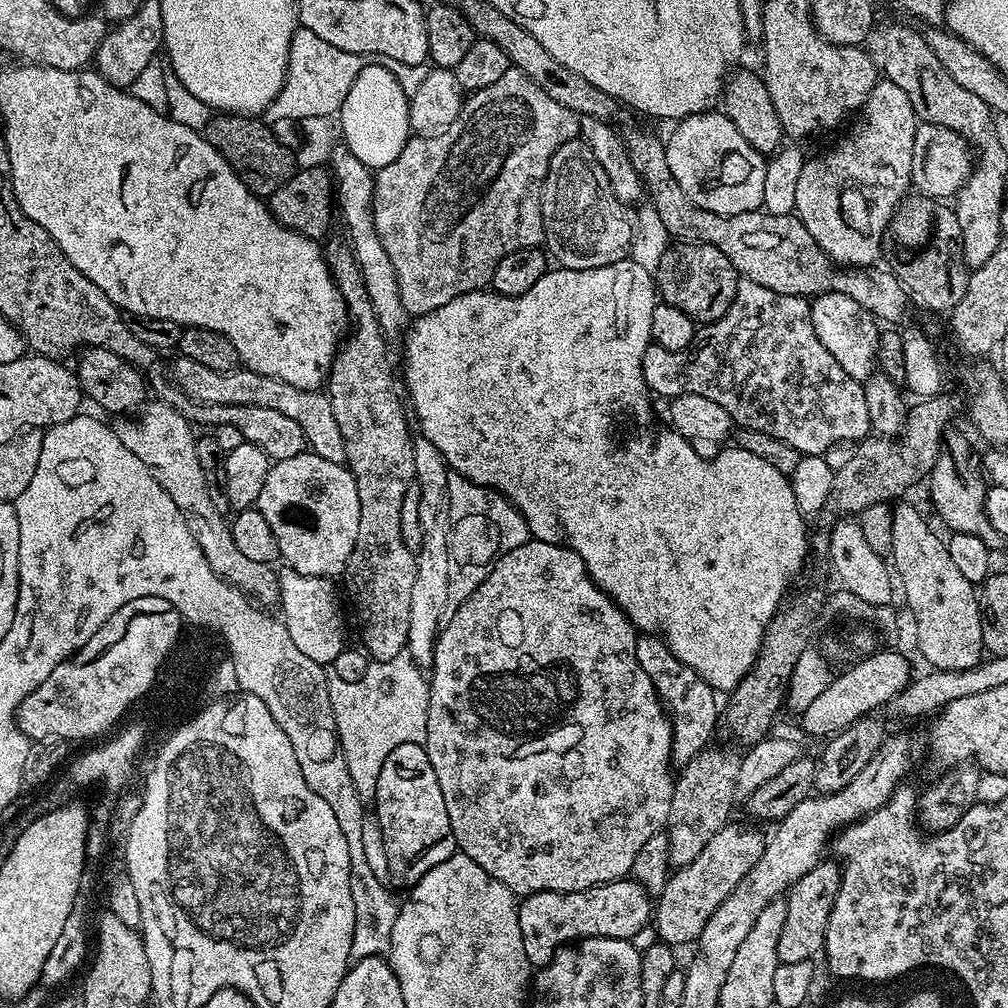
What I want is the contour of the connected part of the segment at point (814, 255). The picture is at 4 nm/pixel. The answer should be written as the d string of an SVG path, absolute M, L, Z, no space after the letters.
M632 128L623 133L622 139L630 162L644 185L647 203L658 210L658 218L662 218L673 241L709 244L714 246L714 250L722 250L743 279L758 282L758 286L766 286L778 294L815 298L822 292L841 292L854 298L858 306L871 312L880 322L900 320L907 314L910 297L895 272L883 272L880 266L837 266L796 214L783 216L765 210L729 216L710 214L710 210L694 206L694 202L682 194L682 186L674 182L674 174L670 174L670 166L666 162L666 144L661 137L659 140L640 128Z

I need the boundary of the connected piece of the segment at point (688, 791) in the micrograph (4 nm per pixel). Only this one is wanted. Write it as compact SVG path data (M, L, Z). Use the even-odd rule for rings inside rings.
M709 746L679 769L674 780L674 794L670 798L670 814L666 831L670 842L670 862L677 869L694 862L698 854L733 819L732 803L738 800L736 783L741 753L735 747Z

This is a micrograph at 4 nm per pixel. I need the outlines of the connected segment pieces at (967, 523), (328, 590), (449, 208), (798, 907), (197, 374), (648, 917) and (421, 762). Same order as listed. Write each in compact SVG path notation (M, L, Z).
M949 435L946 440L946 450L941 451L932 467L932 504L940 515L942 523L952 532L974 534L974 538L982 538L990 550L996 550L1002 544L1002 538L994 526L990 526L990 518L986 514L984 499L988 493L985 477L981 469L972 461L972 448L964 436Z
M291 570L279 573L280 602L279 615L290 634L290 642L302 650L302 654L313 656L321 664L331 665L334 658L344 651L344 616L340 613L340 604L336 601L336 588L326 576L298 574Z
M509 66L506 74L498 78L498 82L490 82L482 90L471 93L463 101L458 118L448 129L437 136L413 135L402 146L402 154L390 162L390 166L379 169L375 173L375 188L372 196L372 228L376 231L376 237L382 242L390 262L394 266L394 274L398 282L398 294L402 298L402 306L409 317L425 316L458 298L467 292L479 292L491 281L494 274L494 266L506 258L506 254L514 254L514 250L526 250L538 248L544 244L544 219L540 209L540 191L544 189L544 179L550 166L550 158L558 150L558 146L565 144L567 140L574 140L580 134L580 120L575 112L566 106L562 106L554 98L546 94L530 78L523 76L517 68Z
M821 862L814 866L814 870L810 870L810 874L802 874L802 878L798 878L798 882L794 882L786 893L786 923L782 925L782 935L778 938L778 958L781 964L806 962L821 955L828 919L840 889L841 869L828 863Z
M182 355L175 357L172 364L172 380L197 405L217 404L218 406L261 406L269 407L286 418L291 418L303 428L303 436L307 447L316 456L326 458L335 464L345 461L345 444L338 424L334 421L333 410L327 395L320 390L304 391L300 387L282 382L281 379L269 378L245 368L233 372L219 372L194 362L194 358Z
M631 878L615 880L609 884L599 884L597 888L590 888L586 892L535 892L534 894L523 897L518 904L518 926L522 930L522 946L526 950L526 958L528 959L529 965L536 970L543 968L546 964L549 964L549 962L556 957L556 953L559 952L561 948L571 945L573 942L589 940L591 936L594 938L614 938L615 940L635 941L637 939L636 935L638 935L639 932L647 926L647 924L649 927L653 916L653 897L648 895L648 892L641 886L640 883L637 882L637 880L633 880Z
M406 742L402 746L394 746L382 762L382 774L376 776L374 787L374 815L382 826L388 880L393 885L417 884L426 870L457 855L454 830L450 830L450 814L446 814L446 798L442 794L442 786L438 786L438 777L434 774L434 766L430 766L428 751L423 744Z

